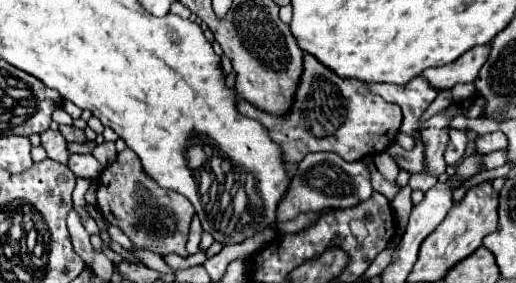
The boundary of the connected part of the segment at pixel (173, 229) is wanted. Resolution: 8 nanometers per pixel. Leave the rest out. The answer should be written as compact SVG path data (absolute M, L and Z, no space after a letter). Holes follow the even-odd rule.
M131 148L119 152L117 160L101 172L99 186L97 186L97 208L101 210L105 220L119 226L129 236L129 240L137 250L151 250L161 256L169 252L175 252L183 258L189 256L185 244L189 234L189 222L193 216L191 202L183 194L155 184L155 180L151 180L151 176L143 170L139 156ZM135 182L155 186L155 204L151 204L151 208L137 204L139 200L133 196Z

